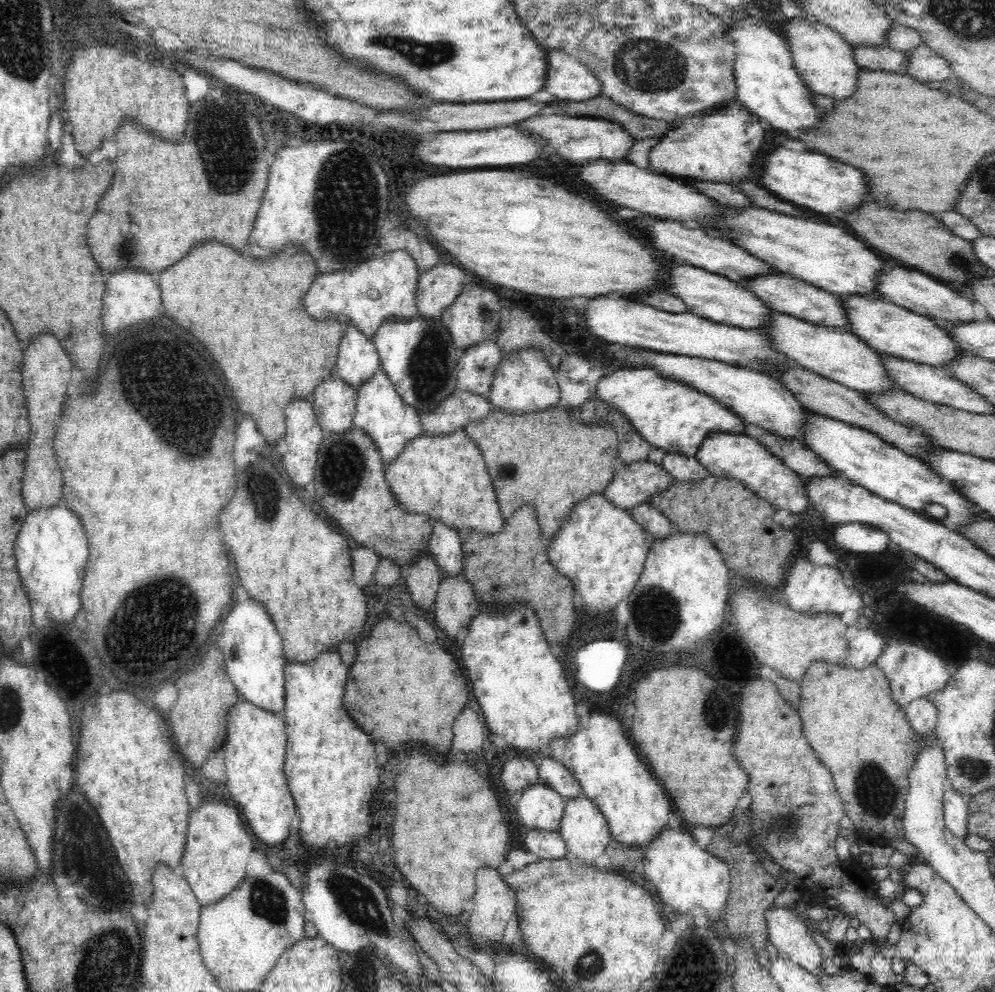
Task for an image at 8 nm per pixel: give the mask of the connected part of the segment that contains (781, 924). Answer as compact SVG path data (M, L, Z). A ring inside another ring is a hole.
M786 908L768 909L765 914L767 940L779 955L796 962L805 971L819 974L823 963L822 952L808 934L805 919Z

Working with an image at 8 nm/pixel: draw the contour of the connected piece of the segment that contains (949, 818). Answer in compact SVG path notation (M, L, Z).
M946 782L943 796L943 818L945 826L950 833L961 841L968 838L968 818L969 806L967 798L957 793L951 787L950 782Z

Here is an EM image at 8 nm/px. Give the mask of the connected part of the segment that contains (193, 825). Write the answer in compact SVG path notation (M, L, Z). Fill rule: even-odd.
M206 800L198 810L190 812L187 844L181 858L180 873L189 883L201 906L210 906L230 895L230 890L246 878L246 864L250 858L252 838L240 818L240 812L220 800Z

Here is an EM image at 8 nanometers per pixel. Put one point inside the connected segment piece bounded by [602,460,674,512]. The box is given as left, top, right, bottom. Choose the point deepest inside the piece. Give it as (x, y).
(634, 483)

